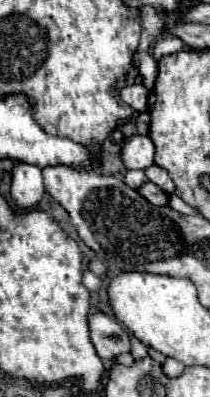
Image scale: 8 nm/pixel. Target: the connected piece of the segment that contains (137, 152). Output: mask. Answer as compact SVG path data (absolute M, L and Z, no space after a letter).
M133 136L123 144L123 162L127 168L145 170L155 164L155 146L149 136Z

